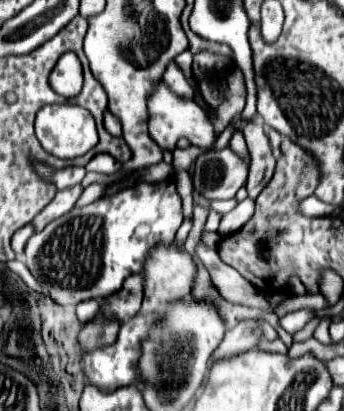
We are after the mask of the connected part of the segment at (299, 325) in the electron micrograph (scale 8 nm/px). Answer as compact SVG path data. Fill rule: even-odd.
M298 310L298 312L288 312L286 316L280 318L280 328L284 328L288 334L294 334L304 328L304 324L314 316L312 310Z

